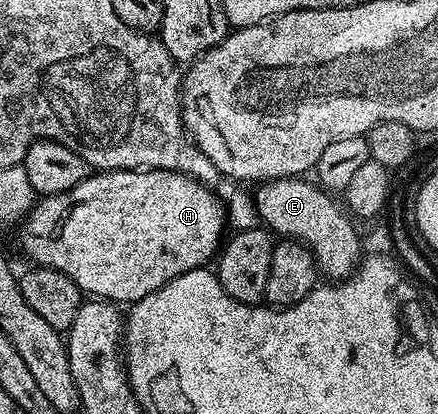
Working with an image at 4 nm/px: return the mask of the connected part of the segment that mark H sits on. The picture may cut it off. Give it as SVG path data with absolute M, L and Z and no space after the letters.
M114 169L112 171L97 171L85 178L83 183L71 187L71 191L66 193L56 193L53 197L42 196L34 204L29 216L25 218L20 226L21 249L30 257L32 264L37 267L63 271L63 275L70 277L77 286L81 288L82 294L92 295L97 299L104 299L114 303L132 303L159 291L171 279L183 275L187 271L195 271L208 266L214 260L219 246L222 244L223 236L221 232L226 232L226 206L222 198L217 198L213 194L214 190L210 186L189 177L186 173L172 173L162 169Z

